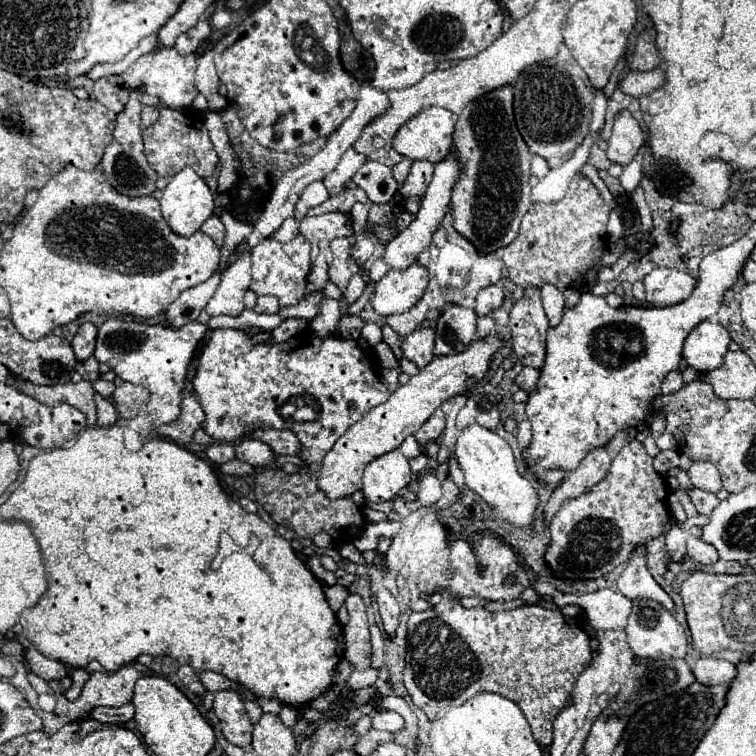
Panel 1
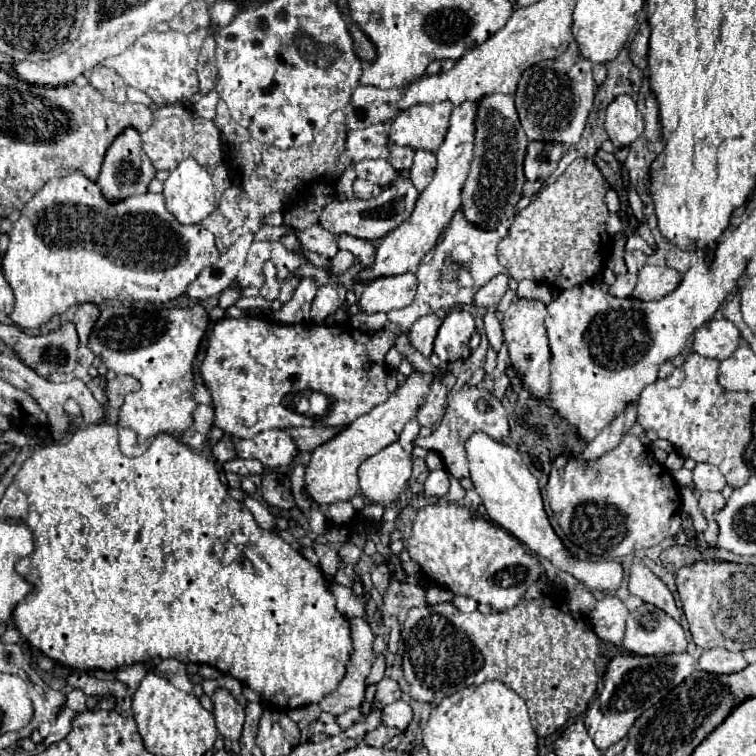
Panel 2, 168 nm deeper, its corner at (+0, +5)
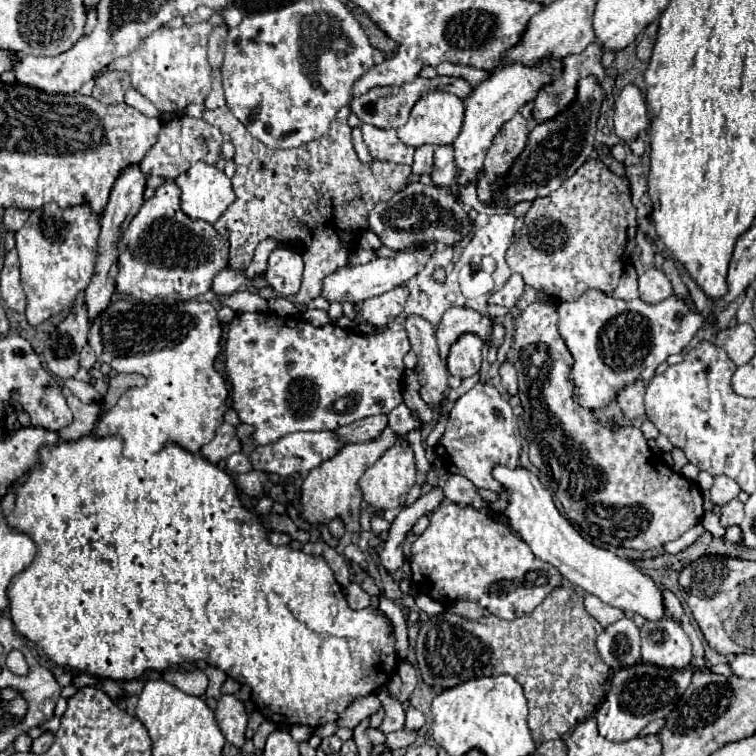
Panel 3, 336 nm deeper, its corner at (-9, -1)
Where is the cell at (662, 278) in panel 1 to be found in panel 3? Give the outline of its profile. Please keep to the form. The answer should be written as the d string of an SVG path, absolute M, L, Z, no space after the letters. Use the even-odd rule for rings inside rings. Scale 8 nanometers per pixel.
M650 268L638 278L638 290L640 290L640 298L648 304L658 304L674 294L670 280L658 268Z

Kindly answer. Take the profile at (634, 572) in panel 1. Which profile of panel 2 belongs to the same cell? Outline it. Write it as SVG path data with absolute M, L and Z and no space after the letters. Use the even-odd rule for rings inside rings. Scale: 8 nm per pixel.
M633 564L633 566L629 572L629 594L639 596L643 602L655 604L657 608L667 612L671 618L681 620L683 612L677 608L669 588L647 566L643 564Z

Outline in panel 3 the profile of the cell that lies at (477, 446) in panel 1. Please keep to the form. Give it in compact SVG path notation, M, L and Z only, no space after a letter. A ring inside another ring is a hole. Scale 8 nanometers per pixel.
M496 466L492 474L510 492L504 516L510 520L510 526L522 536L522 540L532 548L534 556L556 566L560 574L568 578L574 586L586 590L588 594L598 596L602 602L614 608L640 614L646 620L670 618L662 602L662 588L654 582L654 578L644 574L630 560L622 560L614 552L584 540L582 534L558 512L558 508L552 502L552 494L542 486L536 474L522 466L514 470L506 466Z

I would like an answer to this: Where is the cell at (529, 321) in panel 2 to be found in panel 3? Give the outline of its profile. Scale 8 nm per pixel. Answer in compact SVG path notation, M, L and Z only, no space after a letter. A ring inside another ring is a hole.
M534 302L520 314L512 358L518 372L530 462L540 470L572 522L604 544L650 550L680 538L702 520L700 486L672 468L668 472L668 466L646 446L640 428L600 422L592 410L574 402L574 384L568 380L574 358L558 334L556 306Z

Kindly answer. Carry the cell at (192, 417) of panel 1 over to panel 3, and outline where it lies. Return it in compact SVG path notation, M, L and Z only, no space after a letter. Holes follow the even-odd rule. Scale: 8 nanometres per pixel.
M222 424L216 430L216 438L202 448L202 456L206 460L218 464L220 460L230 458L230 454L240 452L240 448L242 448L242 444L240 444L240 440L236 436L236 428L232 424Z

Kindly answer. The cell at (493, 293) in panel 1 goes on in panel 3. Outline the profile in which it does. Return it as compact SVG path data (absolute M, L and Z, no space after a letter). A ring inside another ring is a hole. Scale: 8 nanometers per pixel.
M512 274L508 282L488 298L488 304L500 304L512 308L522 298L522 294L524 294L524 280L520 274Z

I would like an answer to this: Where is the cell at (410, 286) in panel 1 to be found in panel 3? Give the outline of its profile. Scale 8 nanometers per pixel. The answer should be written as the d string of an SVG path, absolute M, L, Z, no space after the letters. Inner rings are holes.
M402 286L386 294L380 294L376 298L368 298L366 302L362 302L362 318L374 326L386 326L396 316L400 316L406 298L408 298L408 290Z

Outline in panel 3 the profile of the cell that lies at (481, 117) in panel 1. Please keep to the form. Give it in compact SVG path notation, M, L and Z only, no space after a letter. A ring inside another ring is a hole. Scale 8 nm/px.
M518 112L512 120L508 120L502 130L494 136L492 146L484 160L484 176L478 180L478 198L480 202L488 202L492 198L492 180L504 176L518 154L524 150L528 140L528 124Z

